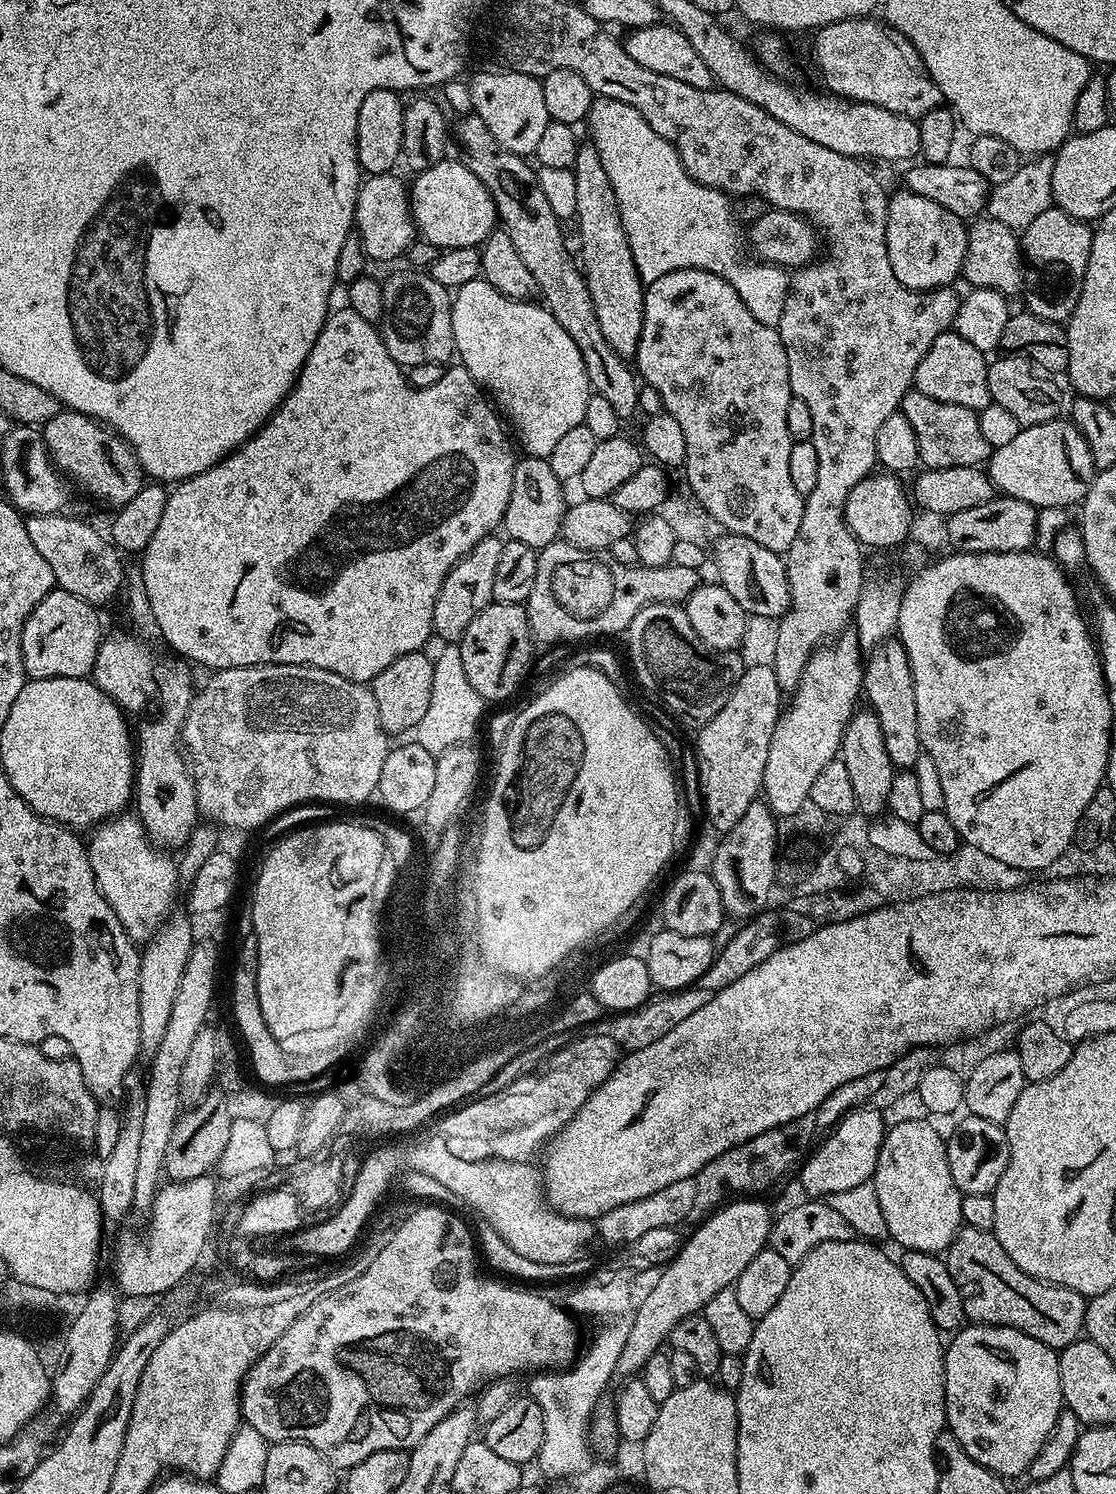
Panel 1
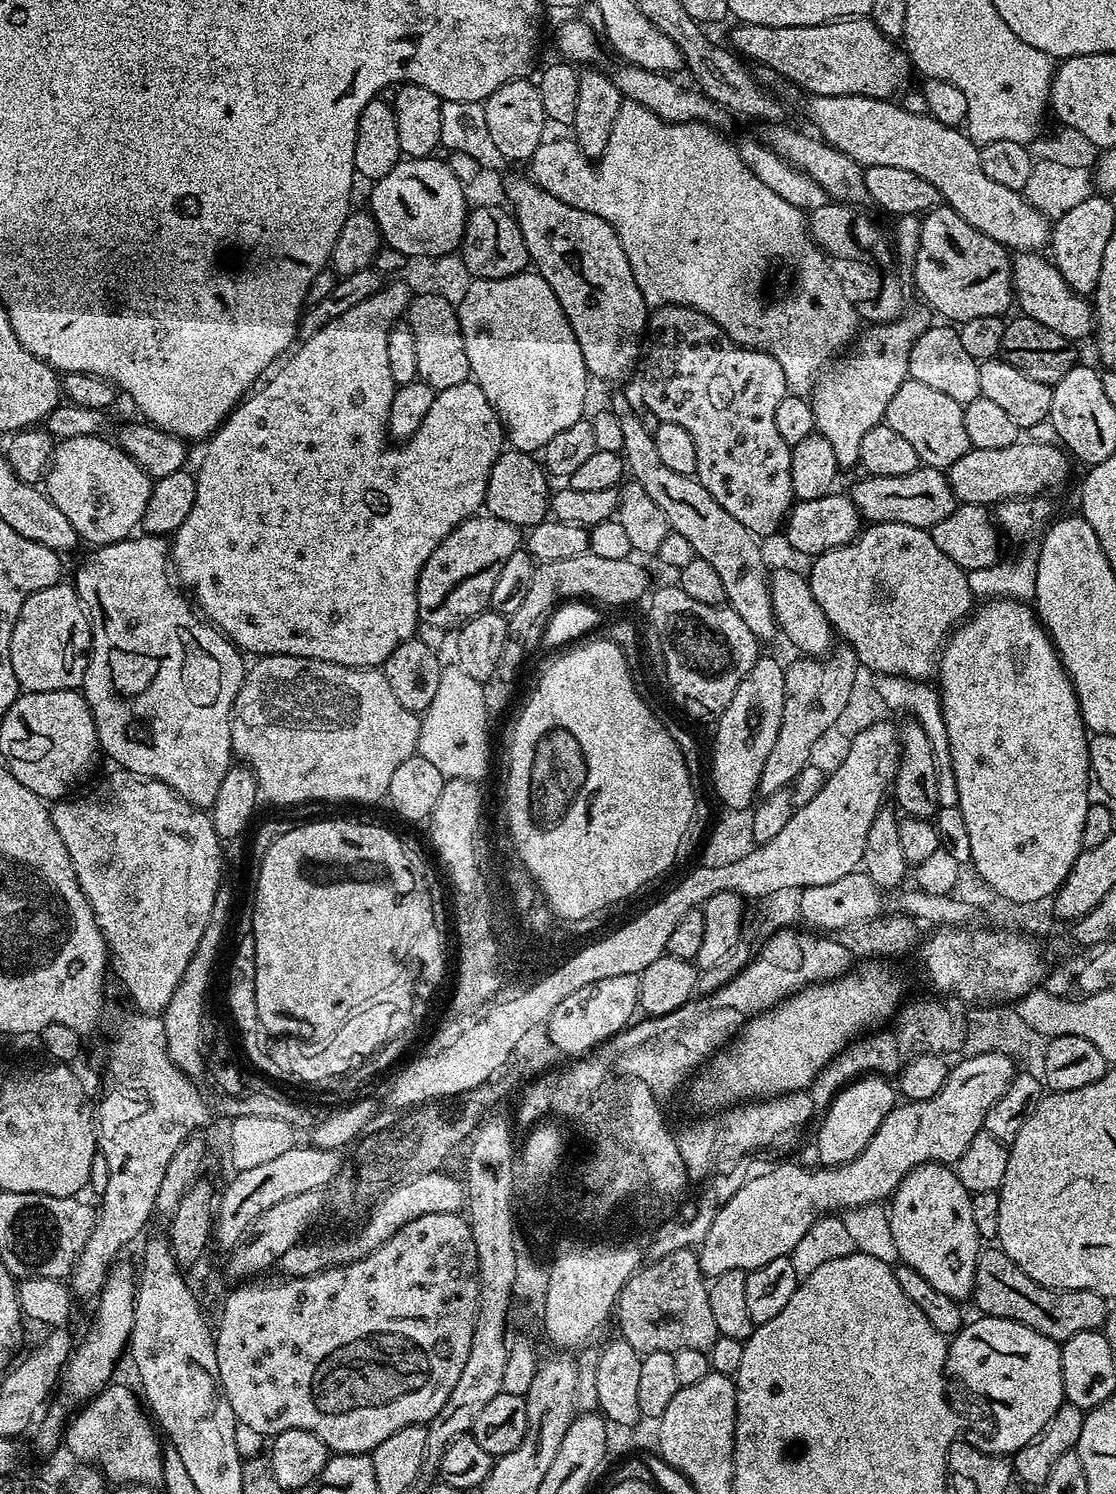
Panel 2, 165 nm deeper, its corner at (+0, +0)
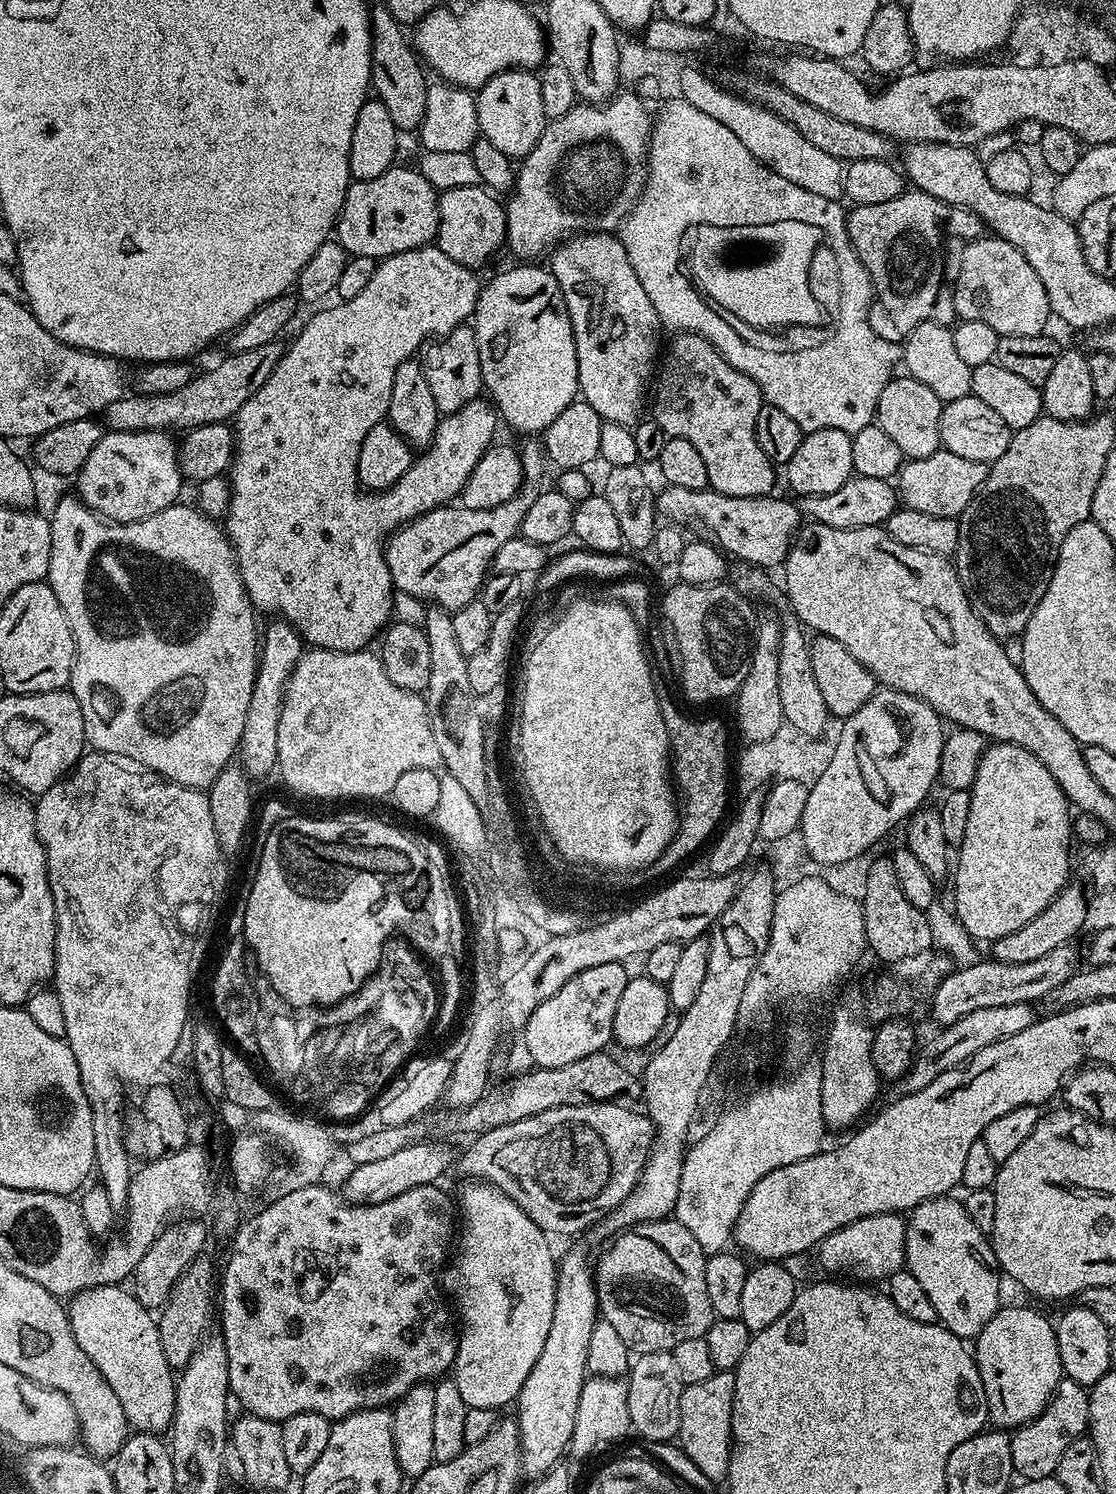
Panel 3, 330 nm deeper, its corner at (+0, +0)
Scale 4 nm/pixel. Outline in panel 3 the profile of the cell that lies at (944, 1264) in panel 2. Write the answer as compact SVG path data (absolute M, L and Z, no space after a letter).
M936 1196L907 1213L906 1271L914 1274L934 1305L936 1318L961 1340L971 1341L1002 1306L1002 1273L989 1237L966 1214L959 1199Z

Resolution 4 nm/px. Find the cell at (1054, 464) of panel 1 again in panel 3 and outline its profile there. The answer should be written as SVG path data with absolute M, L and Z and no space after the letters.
M941 450L930 454L930 458L908 460L900 467L898 496L905 508L922 510L922 514L959 518L987 476L988 468L982 462L970 462L970 458L958 458L958 454Z

